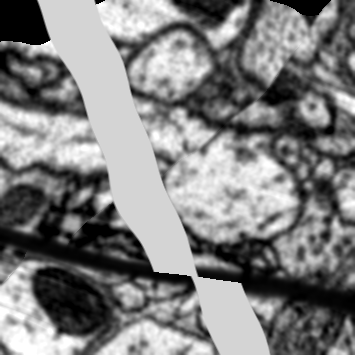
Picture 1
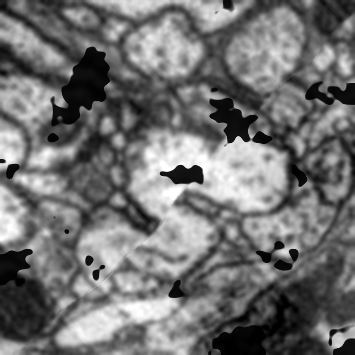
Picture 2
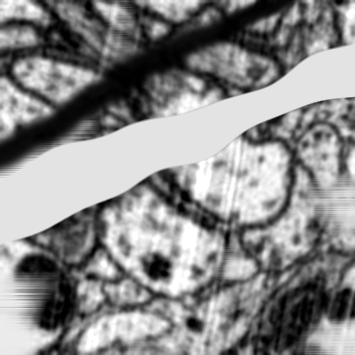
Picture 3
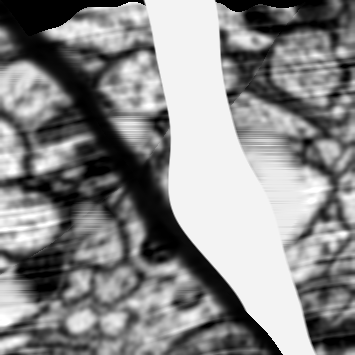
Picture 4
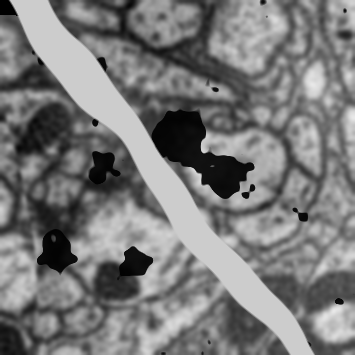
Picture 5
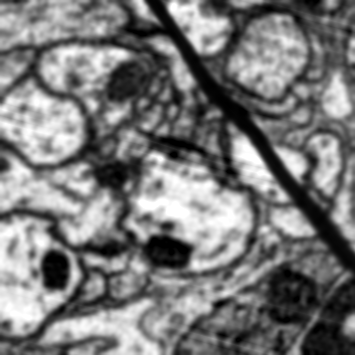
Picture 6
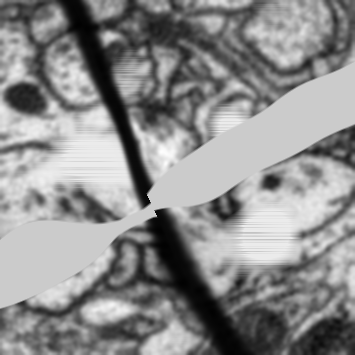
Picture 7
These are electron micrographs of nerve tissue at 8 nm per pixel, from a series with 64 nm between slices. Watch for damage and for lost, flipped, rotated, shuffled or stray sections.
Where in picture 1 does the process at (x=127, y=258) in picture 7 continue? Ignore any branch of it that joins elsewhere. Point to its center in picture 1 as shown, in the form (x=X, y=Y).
(x=129, y=296)

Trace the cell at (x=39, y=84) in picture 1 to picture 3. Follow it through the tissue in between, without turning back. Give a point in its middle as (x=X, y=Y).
(x=117, y=17)

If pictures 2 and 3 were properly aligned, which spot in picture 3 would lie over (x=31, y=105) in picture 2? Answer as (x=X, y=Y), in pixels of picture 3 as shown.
(x=58, y=88)

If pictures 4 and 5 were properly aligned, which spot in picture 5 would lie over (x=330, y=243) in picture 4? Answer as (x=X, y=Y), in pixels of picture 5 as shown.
(x=298, y=201)

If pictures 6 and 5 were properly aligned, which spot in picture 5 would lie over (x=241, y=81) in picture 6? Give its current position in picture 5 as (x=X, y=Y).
(x=222, y=63)

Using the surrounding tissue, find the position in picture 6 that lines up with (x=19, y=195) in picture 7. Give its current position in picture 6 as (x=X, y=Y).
(x=17, y=267)

